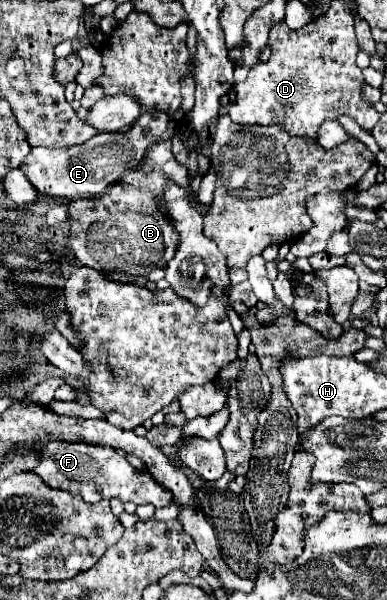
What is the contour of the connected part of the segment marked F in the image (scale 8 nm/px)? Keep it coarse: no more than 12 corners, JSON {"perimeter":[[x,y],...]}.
{"perimeter":[[41,446],[39,474],[89,504],[171,504],[139,474],[111,446]]}

